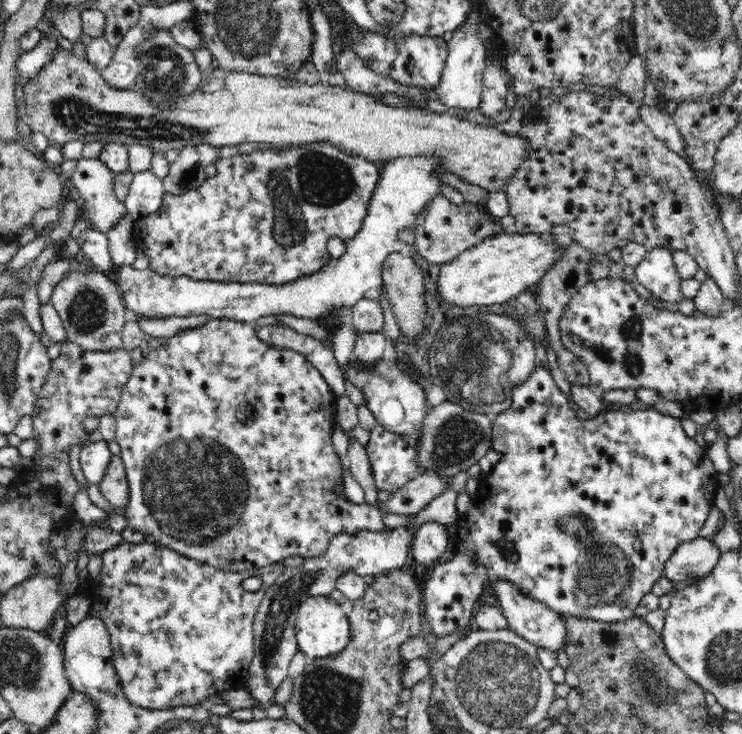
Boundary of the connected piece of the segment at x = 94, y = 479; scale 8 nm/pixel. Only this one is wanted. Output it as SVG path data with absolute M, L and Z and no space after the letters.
M102 439L95 443L87 443L81 447L79 460L82 472L90 484L96 484L99 488L100 481L111 461L111 450L107 441Z

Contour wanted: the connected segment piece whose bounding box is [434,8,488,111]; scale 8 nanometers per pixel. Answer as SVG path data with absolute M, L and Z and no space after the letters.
M475 8L472 9L466 24L453 30L452 38L447 43L449 53L446 64L444 64L444 70L442 70L442 76L440 76L440 84L434 90L438 94L440 102L448 107L464 108L464 110L470 111L479 109L482 102L482 80L488 50L488 46L484 46L480 35L478 35L478 26L482 22L483 19L480 18L480 14L476 13Z

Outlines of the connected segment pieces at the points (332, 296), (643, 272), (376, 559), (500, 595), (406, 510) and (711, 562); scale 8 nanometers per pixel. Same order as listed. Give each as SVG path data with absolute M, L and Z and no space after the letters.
M403 158L402 160L391 161L389 164L380 166L379 188L371 196L371 212L364 218L362 229L356 237L351 238L346 244L346 251L339 258L330 258L330 264L318 271L318 275L296 281L290 285L272 286L259 283L224 284L212 281L196 281L188 277L172 278L164 276L151 268L145 270L134 269L132 266L117 266L114 269L113 279L117 284L125 308L132 310L138 317L165 317L165 316L198 316L205 314L210 319L225 318L226 320L237 320L255 324L262 316L278 316L278 314L289 314L296 318L306 320L324 319L325 314L336 308L347 308L350 310L356 302L365 296L374 293L383 287L383 261L390 252L400 250L399 235L403 229L415 228L417 221L423 213L431 206L432 198L440 194L440 186L444 185L441 175L447 170L442 170L440 164L430 159Z
M656 247L649 250L635 266L635 274L637 281L661 300L678 303L685 298L670 249Z
M404 528L380 531L359 530L356 533L340 533L330 539L320 555L310 557L301 567L286 568L276 582L266 590L253 619L255 656L248 668L248 692L259 705L254 706L257 716L275 705L276 690L288 678L292 658L299 652L296 637L296 617L299 606L310 596L328 596L335 589L336 581L346 572L363 576L386 576L392 568L400 568L408 560L408 546L412 536Z
M500 581L494 588L494 596L498 599L498 606L508 621L508 629L518 634L525 641L530 642L536 648L544 648L555 653L567 649L568 634L567 624L558 613L552 612L548 606L541 604L540 601L523 596L517 592L517 588Z
M428 470L395 490L387 501L379 501L377 508L384 513L416 514L417 511L424 510L424 507L428 506L434 498L437 499L440 494L444 494L449 483L450 478L443 480Z
M698 537L680 545L664 564L663 576L678 583L695 577L702 580L714 572L721 550L710 538Z

